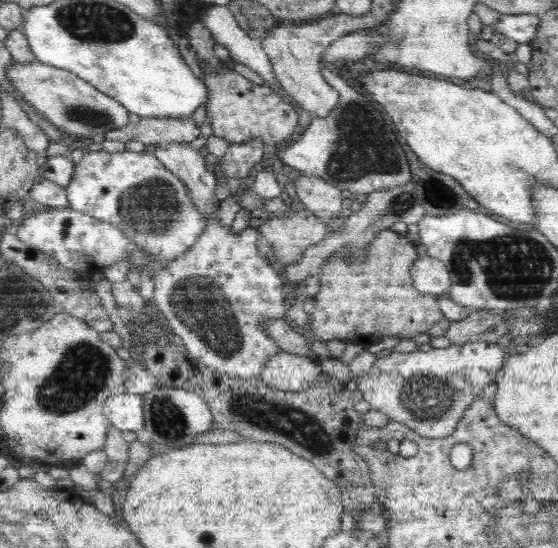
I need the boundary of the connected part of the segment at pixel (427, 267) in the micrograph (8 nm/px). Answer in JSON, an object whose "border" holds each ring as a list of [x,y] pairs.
{"border":[[[428,255],[414,262],[410,274],[413,285],[432,299],[444,297],[452,286],[446,265],[440,259]]]}

